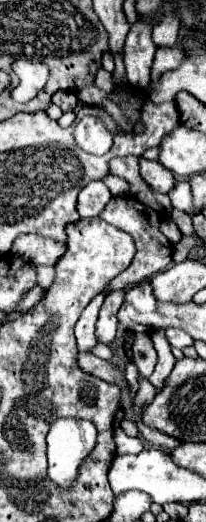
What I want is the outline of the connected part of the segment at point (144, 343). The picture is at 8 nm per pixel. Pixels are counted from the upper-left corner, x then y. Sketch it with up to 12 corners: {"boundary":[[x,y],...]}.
{"boundary":[[136,334],[132,346],[140,376],[150,378],[158,362],[148,334]]}

